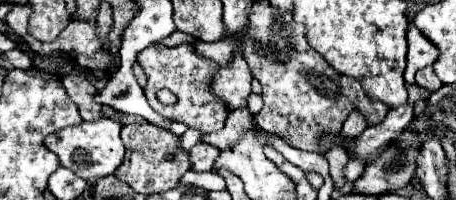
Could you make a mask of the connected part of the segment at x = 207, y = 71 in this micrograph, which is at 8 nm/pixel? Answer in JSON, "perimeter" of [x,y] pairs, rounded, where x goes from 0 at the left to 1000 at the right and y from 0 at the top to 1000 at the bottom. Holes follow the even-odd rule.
{"perimeter":[[[393,220],[379,240],[322,230],[305,270],[305,320],[322,370],[318,480],[322,480],[336,550],[344,550],[349,570],[357,570],[375,600],[393,600],[393,610],[401,610],[414,640],[428,640],[436,660],[467,660],[467,650],[489,640],[493,580],[498,580],[493,540],[489,540],[489,520],[480,520],[480,500],[471,500],[471,480],[463,480],[463,450],[458,450],[463,380],[476,355],[476,310],[432,280],[428,240],[419,220]],[[353,440],[371,440],[379,470],[388,470],[393,480],[388,520],[357,530],[344,500],[344,460]]]}

